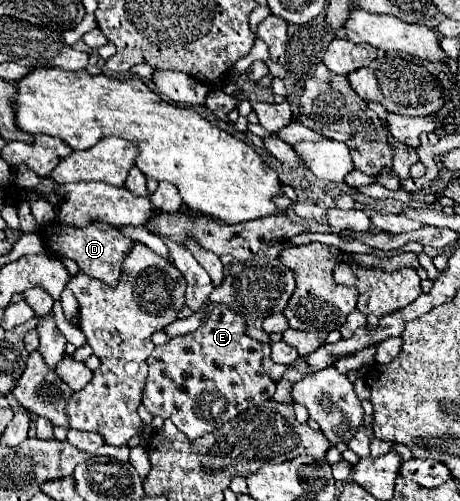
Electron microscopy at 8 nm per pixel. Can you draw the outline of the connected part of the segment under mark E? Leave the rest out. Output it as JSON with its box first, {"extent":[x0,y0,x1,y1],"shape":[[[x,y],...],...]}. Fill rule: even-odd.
{"extent":[141,303,275,440],"shape":[[[217,303],[209,304],[207,313],[195,332],[153,350],[141,400],[153,416],[171,420],[189,440],[221,428],[239,412],[271,400],[275,392],[275,382],[261,372],[261,342],[245,336],[243,316]]]}

